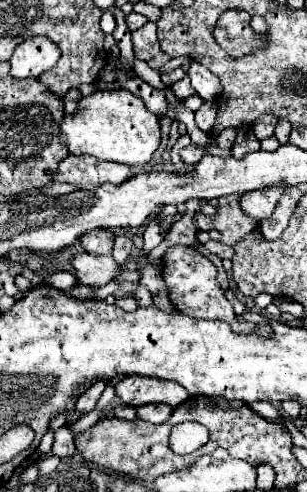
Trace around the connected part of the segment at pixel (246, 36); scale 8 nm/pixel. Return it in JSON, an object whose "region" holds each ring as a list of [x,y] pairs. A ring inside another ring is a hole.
{"region":[[[217,25],[215,27],[215,39],[223,49],[227,49],[229,55],[241,57],[241,55],[245,55],[251,49],[257,49],[261,45],[261,39],[257,39],[253,31],[247,31],[247,27],[243,27],[243,29],[245,31],[241,31],[241,35],[231,35],[233,31],[229,31],[229,35],[227,35],[225,25]]]}

